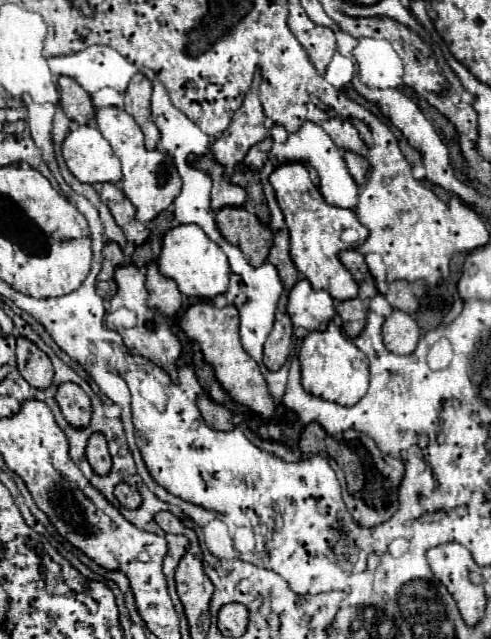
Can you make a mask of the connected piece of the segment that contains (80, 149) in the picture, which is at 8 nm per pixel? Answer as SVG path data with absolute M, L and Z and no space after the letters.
M95 125L71 129L61 151L69 171L81 183L95 185L121 181L121 163Z

